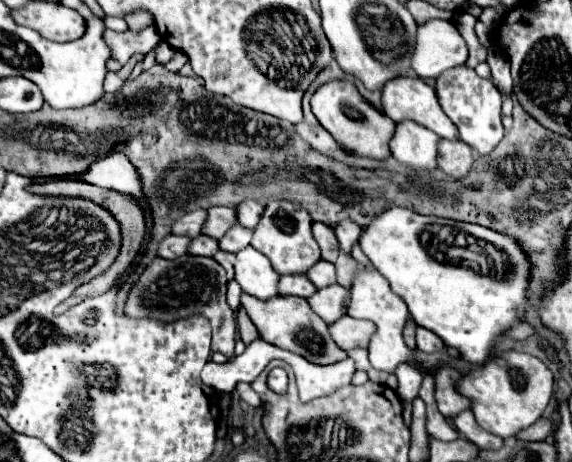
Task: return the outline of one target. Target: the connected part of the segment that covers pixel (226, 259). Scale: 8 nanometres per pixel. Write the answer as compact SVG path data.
M218 252L218 256L214 256L214 260L218 260L218 264L224 266L230 280L234 278L234 266L232 266L234 258L236 258L236 254L230 254L230 252Z

